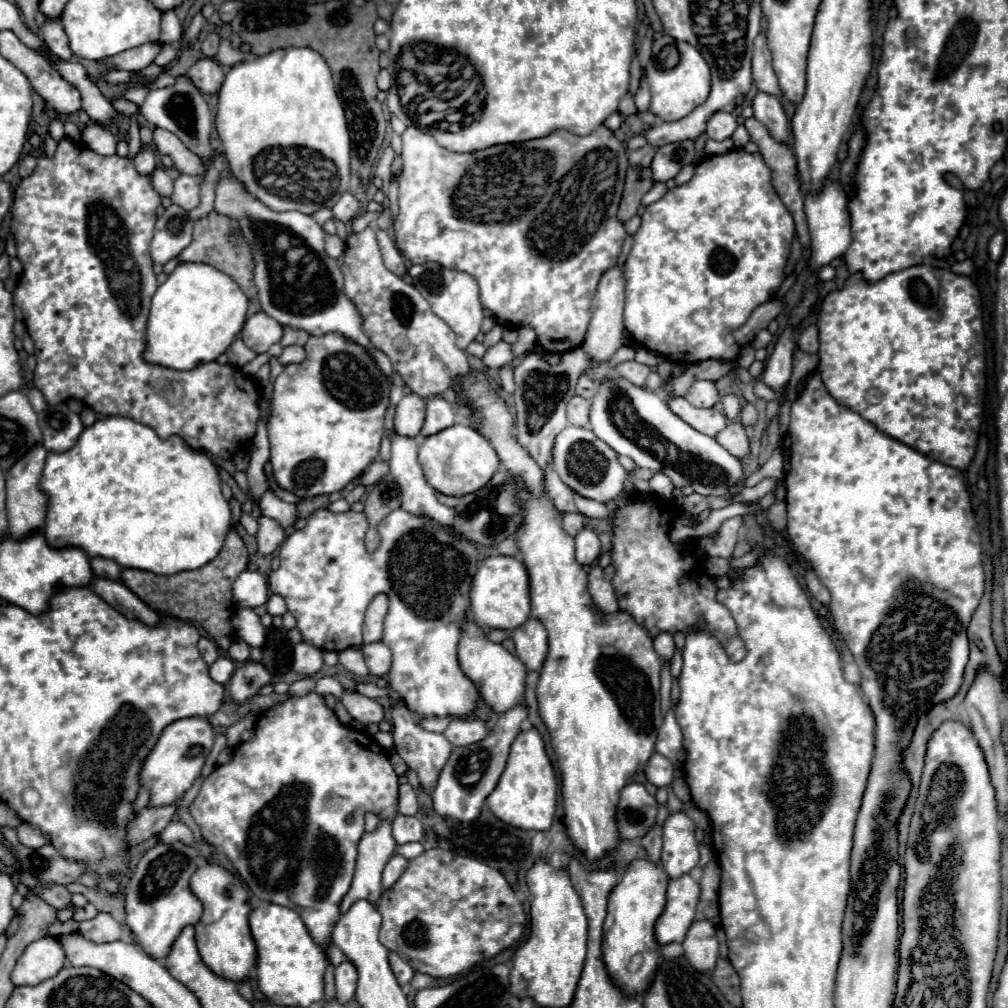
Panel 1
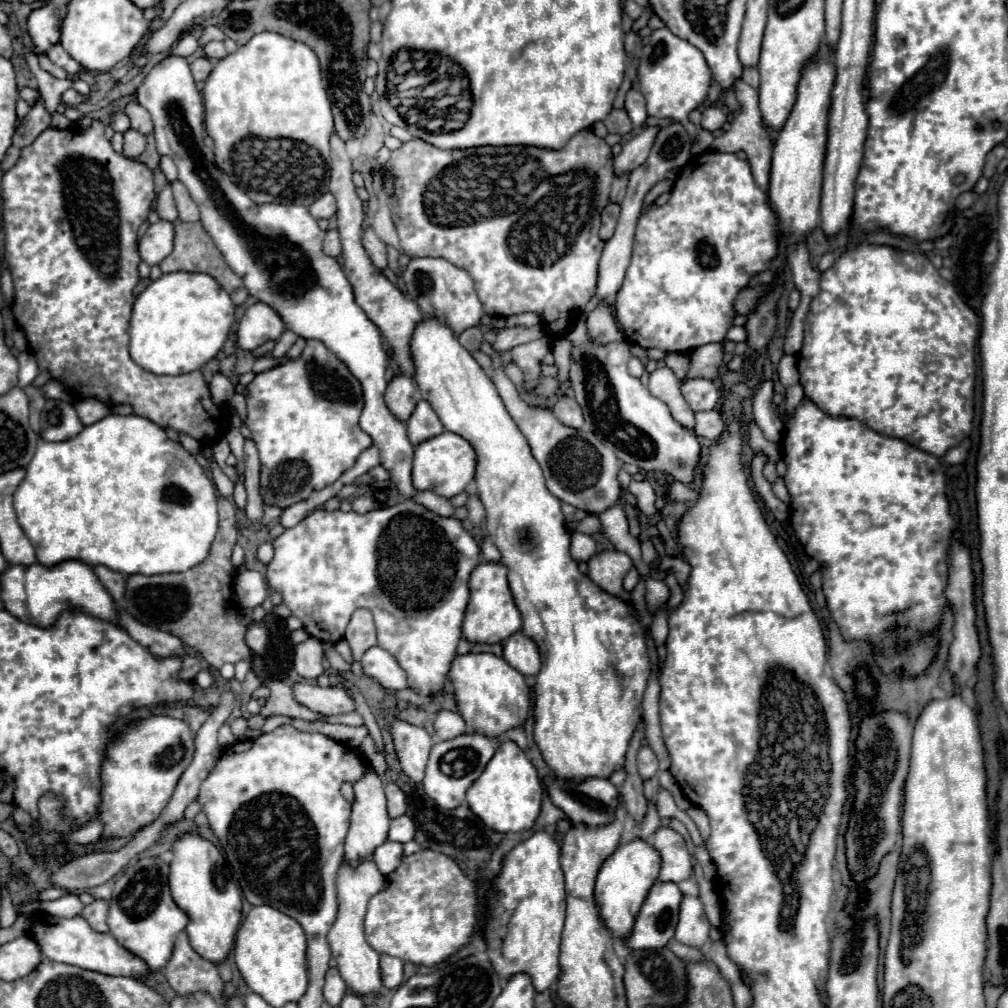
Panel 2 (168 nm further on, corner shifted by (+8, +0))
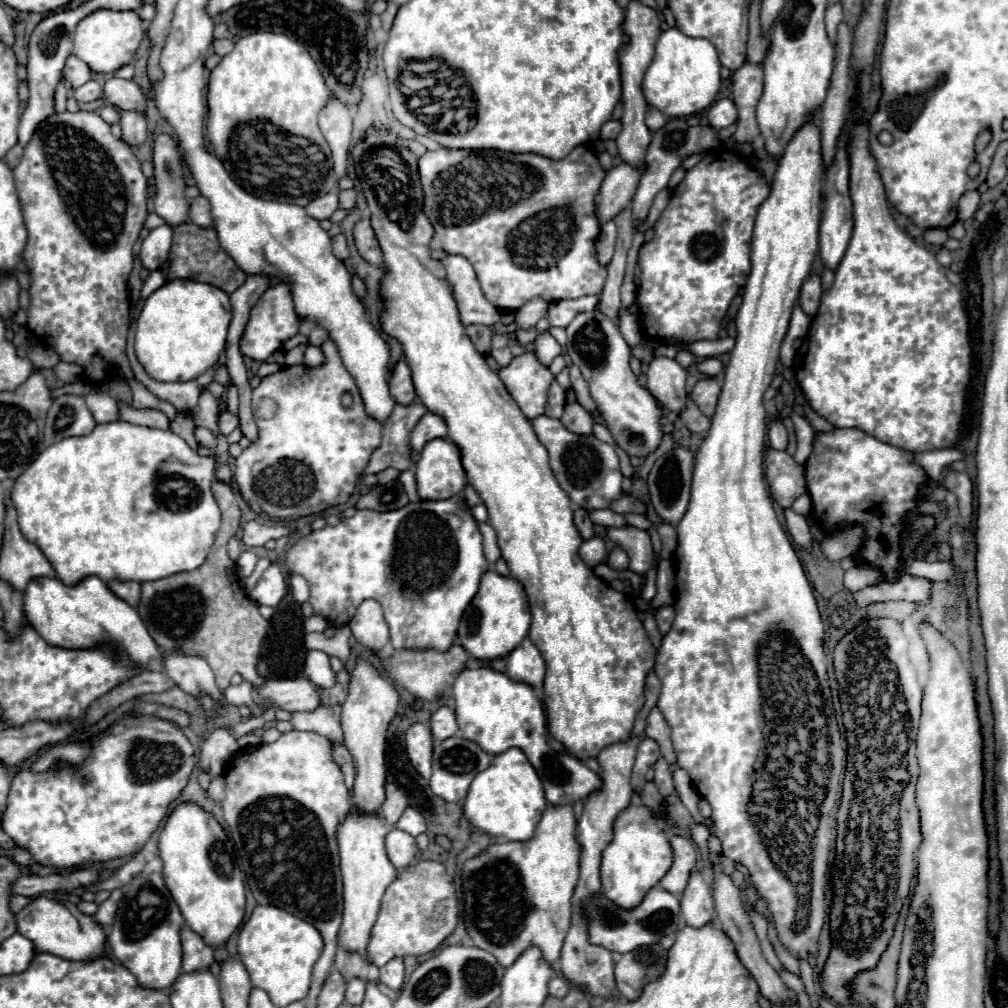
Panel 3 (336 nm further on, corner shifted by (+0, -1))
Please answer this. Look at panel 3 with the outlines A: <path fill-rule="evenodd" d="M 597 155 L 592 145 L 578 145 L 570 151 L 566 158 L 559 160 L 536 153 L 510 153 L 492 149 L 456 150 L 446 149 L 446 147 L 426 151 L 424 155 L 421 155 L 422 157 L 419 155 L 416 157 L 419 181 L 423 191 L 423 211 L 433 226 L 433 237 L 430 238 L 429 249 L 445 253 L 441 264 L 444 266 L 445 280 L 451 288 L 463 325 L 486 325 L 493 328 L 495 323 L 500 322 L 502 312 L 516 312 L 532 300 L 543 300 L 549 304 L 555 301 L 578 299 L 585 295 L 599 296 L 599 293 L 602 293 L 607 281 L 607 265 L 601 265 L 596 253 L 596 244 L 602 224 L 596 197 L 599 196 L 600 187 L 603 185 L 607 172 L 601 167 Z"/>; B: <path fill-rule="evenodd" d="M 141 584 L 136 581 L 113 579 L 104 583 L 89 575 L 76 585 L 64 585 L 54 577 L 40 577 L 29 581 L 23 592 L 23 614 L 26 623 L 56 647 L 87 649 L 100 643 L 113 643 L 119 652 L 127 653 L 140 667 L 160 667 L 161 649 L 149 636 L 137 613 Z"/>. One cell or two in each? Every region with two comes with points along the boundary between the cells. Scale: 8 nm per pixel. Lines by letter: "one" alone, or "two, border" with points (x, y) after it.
A: two, border (445, 254), (460, 254), (471, 264), (483, 296), (501, 312)
B: two, border (107, 583), (107, 586), (113, 592), (136, 608)

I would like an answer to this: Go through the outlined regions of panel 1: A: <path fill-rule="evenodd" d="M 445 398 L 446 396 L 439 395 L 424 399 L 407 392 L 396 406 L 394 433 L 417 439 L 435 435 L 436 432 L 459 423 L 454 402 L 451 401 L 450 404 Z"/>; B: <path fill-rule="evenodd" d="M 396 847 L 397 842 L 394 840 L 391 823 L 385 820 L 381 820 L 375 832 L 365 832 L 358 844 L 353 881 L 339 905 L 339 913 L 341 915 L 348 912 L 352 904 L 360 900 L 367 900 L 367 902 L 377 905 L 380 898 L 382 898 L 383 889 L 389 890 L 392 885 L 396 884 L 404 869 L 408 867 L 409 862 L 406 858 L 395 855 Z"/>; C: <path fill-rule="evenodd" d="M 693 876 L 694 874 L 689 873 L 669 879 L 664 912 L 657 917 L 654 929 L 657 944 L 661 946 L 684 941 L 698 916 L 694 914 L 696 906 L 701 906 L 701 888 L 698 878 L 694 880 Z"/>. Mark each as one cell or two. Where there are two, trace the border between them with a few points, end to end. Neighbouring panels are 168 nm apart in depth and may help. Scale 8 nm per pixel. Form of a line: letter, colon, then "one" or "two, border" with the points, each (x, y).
A: two, border (425, 399), (424, 420), (420, 429), (420, 437)
B: two, border (394, 855), (385, 863), (381, 873), (381, 886), (383, 888)
C: one

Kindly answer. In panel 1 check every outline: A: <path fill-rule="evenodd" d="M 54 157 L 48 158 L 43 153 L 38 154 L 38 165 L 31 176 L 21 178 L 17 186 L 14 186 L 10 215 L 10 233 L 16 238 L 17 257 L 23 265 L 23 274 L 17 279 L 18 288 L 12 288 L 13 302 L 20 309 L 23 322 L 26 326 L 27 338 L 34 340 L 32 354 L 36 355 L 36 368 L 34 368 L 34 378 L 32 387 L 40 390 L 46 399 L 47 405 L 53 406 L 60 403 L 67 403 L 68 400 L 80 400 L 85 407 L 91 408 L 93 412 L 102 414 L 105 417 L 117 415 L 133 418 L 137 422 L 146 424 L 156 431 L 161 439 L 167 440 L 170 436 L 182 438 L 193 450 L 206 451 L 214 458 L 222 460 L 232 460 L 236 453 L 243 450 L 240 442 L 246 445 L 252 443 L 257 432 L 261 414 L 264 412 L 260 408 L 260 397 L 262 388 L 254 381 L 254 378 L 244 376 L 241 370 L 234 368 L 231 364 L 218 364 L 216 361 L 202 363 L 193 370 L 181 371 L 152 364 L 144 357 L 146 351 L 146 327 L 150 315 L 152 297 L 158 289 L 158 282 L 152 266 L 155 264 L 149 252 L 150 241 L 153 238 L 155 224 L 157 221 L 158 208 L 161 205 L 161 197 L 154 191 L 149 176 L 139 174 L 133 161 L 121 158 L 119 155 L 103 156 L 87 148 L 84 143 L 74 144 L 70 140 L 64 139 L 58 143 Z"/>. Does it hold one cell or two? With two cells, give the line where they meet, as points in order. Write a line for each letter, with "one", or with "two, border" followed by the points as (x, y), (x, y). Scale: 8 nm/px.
A: one

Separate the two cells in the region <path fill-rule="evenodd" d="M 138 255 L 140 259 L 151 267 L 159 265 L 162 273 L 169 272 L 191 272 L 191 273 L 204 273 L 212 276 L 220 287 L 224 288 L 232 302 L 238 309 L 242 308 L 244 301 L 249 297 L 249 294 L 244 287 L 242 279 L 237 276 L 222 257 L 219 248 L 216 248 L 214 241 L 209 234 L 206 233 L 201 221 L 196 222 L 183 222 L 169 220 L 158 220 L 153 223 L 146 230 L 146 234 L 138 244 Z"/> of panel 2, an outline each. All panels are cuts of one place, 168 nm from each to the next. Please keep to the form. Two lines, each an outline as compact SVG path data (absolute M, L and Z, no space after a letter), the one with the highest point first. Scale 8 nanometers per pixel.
M158 220L146 230L138 244L140 259L151 267L159 265L173 250L174 222Z
M177 220L173 223L173 226L173 250L169 256L166 256L166 258L160 262L159 268L161 272L164 274L179 271L208 274L208 276L212 276L212 278L216 280L217 284L220 284L220 287L228 292L228 295L230 295L236 307L238 309L242 308L244 301L249 297L243 281L240 279L240 276L237 276L237 274L229 268L228 264L226 264L222 253L220 253L219 248L216 248L214 245L212 237L204 230L201 221L187 223Z

